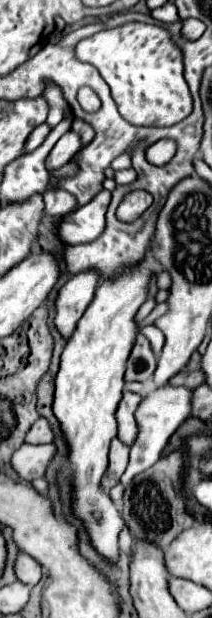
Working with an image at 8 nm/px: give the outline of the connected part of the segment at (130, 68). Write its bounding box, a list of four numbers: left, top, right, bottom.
[75,23,191,127]

